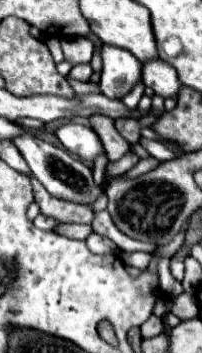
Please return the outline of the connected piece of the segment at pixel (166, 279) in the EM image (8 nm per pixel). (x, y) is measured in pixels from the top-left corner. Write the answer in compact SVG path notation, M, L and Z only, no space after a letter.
M159 258L159 281L161 289L168 294L167 296L175 298L183 292L181 282L175 280L170 272L170 260L168 258Z

